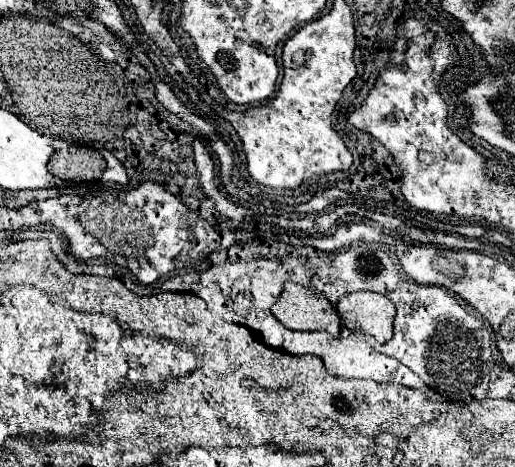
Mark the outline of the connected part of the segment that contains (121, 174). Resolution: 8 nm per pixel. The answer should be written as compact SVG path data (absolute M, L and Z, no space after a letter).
M105 151L103 157L107 157L107 173L103 173L103 181L113 181L113 183L119 183L119 185L127 185L127 173L125 173L123 165L117 161L117 157L111 155L109 151Z

